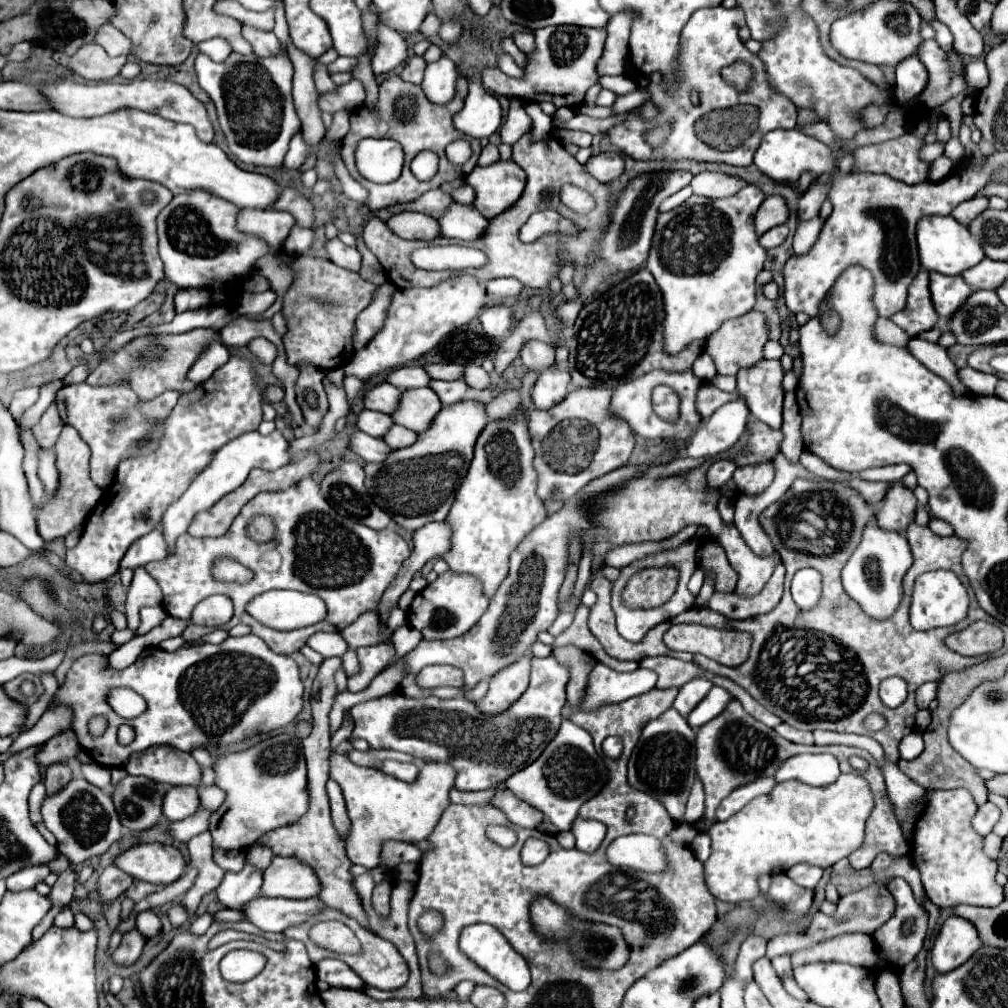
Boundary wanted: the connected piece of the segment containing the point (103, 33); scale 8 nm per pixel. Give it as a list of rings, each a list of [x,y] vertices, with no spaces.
[[[105,24],[105,26],[99,28],[95,42],[101,44],[111,56],[121,56],[121,54],[133,56],[131,40],[123,32],[119,32],[115,26],[111,26],[111,24]]]

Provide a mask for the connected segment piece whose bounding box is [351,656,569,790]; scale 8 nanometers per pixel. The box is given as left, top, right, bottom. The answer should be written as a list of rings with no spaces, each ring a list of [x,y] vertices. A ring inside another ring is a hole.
[[[553,656],[535,658],[529,688],[509,706],[509,710],[495,718],[479,714],[479,708],[463,696],[453,700],[415,700],[401,694],[381,696],[351,708],[355,718],[351,738],[363,738],[371,748],[405,752],[423,762],[449,762],[455,770],[455,786],[459,790],[485,790],[535,762],[555,738],[561,726],[567,680],[567,668]]]

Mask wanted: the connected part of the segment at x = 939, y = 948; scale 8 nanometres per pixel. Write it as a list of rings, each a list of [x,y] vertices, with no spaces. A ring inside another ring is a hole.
[[[953,914],[945,920],[935,938],[931,950],[933,966],[937,972],[951,972],[953,968],[959,968],[963,962],[967,962],[967,958],[971,958],[971,954],[975,954],[981,946],[983,944],[977,928],[961,916]]]

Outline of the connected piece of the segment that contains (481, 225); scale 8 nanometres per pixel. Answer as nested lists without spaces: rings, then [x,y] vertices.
[[[453,202],[443,218],[439,218],[441,234],[447,238],[461,238],[467,242],[479,240],[489,226],[489,220],[475,210],[475,206],[465,206]]]

